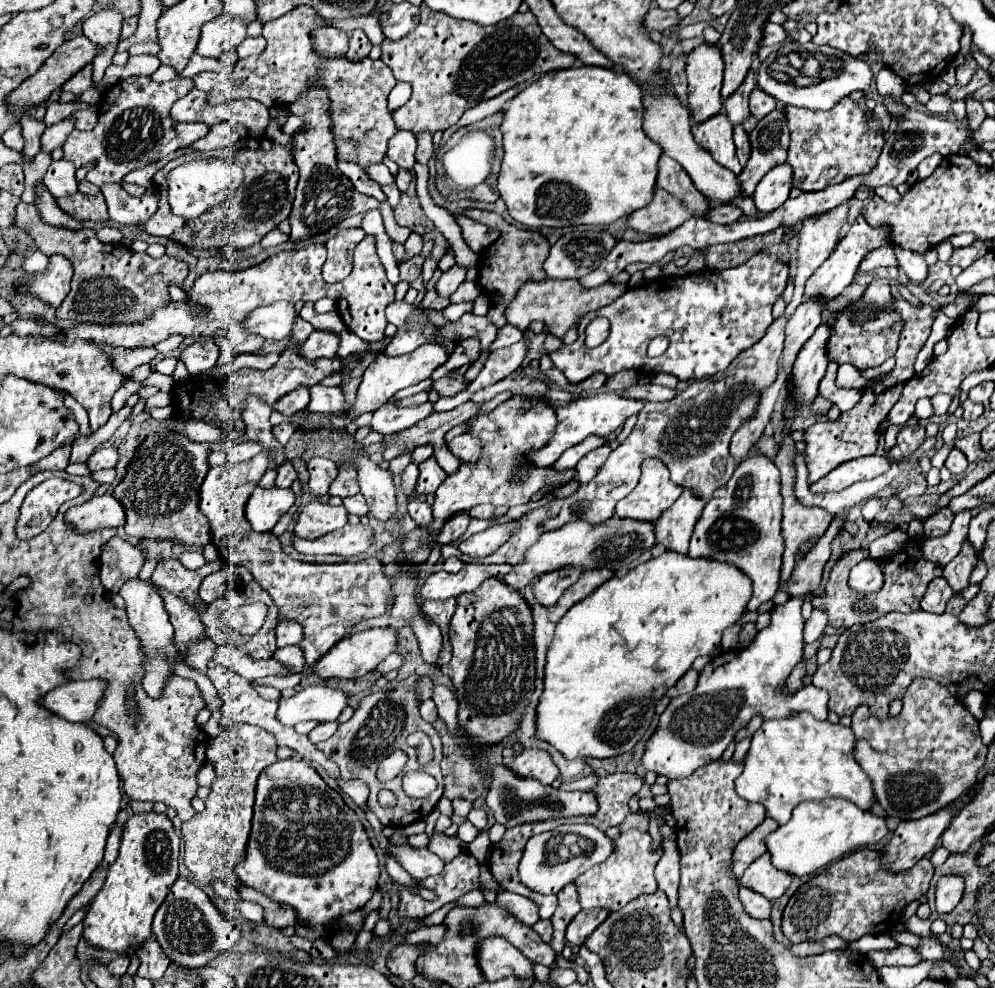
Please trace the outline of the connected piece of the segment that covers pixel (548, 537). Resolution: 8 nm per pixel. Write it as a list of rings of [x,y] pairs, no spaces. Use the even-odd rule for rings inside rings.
[[[612,516],[600,524],[588,524],[586,520],[574,520],[558,530],[544,532],[538,538],[538,542],[532,548],[528,548],[528,552],[524,554],[524,560],[516,564],[512,572],[508,572],[502,580],[514,590],[522,590],[534,578],[560,570],[560,568],[568,568],[568,566],[580,568],[582,572],[592,570],[592,568],[608,568],[608,570],[614,570],[614,574],[622,574],[622,562],[628,566],[642,552],[650,550],[654,542],[656,542],[654,524],[650,522],[620,520],[618,516]]]

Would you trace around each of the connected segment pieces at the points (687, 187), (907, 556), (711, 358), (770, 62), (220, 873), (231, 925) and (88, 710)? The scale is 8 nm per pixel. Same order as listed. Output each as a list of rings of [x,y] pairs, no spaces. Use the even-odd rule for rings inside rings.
[[[664,154],[660,156],[656,186],[678,196],[696,216],[704,216],[710,210],[710,202],[694,188],[686,170],[670,156],[664,156]]]
[[[910,540],[904,546],[904,550],[900,550],[898,554],[878,560],[884,570],[882,588],[872,594],[860,594],[848,586],[848,574],[860,560],[866,560],[866,558],[870,558],[870,552],[864,548],[844,554],[830,572],[830,580],[826,584],[826,596],[812,598],[814,608],[824,608],[828,612],[828,618],[830,618],[828,624],[832,628],[848,628],[854,624],[866,624],[866,622],[878,620],[880,616],[886,616],[888,612],[916,612],[916,610],[920,610],[920,598],[924,596],[930,580],[942,576],[942,566],[934,564],[922,556],[920,540]]]
[[[764,252],[754,254],[748,262],[736,268],[704,268],[702,272],[688,276],[658,278],[644,284],[646,288],[630,288],[612,304],[586,314],[577,327],[578,340],[550,352],[550,358],[572,384],[598,372],[614,376],[622,370],[636,370],[640,376],[666,372],[678,380],[710,378],[728,368],[740,352],[748,350],[760,340],[760,336],[764,336],[764,330],[768,330],[774,320],[772,306],[776,298],[782,296],[786,284],[788,264],[780,262],[778,256]],[[598,316],[610,320],[610,336],[602,346],[586,348],[585,329]],[[656,336],[666,336],[670,346],[662,356],[650,358],[646,348]]]
[[[786,40],[782,46],[772,50],[758,70],[760,90],[768,92],[782,106],[808,110],[828,110],[850,92],[866,90],[870,82],[872,72],[864,60],[852,58],[846,52],[838,52],[828,46],[816,46],[812,42],[800,44],[796,40]]]
[[[242,723],[232,730],[222,730],[218,738],[210,740],[206,758],[214,764],[216,782],[210,786],[212,792],[206,798],[206,808],[182,824],[184,864],[200,884],[212,884],[220,880],[226,886],[238,890],[240,880],[234,868],[240,864],[240,860],[244,860],[244,848],[252,828],[256,780],[266,766],[278,760],[276,740],[272,734],[257,726]]]
[[[178,878],[174,882],[164,904],[154,914],[152,930],[164,954],[168,954],[172,960],[186,968],[206,966],[218,954],[230,950],[240,940],[242,934],[240,924],[236,920],[228,920],[226,914],[222,914],[212,904],[206,892],[196,884],[188,882],[186,878]]]
[[[68,682],[56,686],[38,700],[40,706],[58,714],[68,722],[90,722],[100,698],[104,696],[104,682]]]

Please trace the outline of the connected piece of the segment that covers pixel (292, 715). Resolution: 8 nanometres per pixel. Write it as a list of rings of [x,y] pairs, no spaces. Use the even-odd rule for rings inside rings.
[[[326,684],[308,686],[296,696],[280,700],[276,710],[276,720],[284,726],[296,726],[304,720],[328,722],[336,720],[342,708],[348,706],[348,696],[340,690],[332,690]]]

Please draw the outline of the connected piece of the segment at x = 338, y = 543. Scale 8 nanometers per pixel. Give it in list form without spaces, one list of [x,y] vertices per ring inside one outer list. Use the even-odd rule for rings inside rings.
[[[346,524],[344,528],[338,528],[336,532],[328,532],[316,540],[304,540],[298,536],[292,536],[292,544],[300,554],[338,554],[344,558],[358,556],[366,552],[372,544],[372,530],[370,526],[352,526]]]

